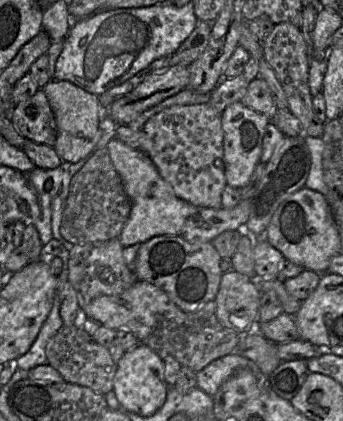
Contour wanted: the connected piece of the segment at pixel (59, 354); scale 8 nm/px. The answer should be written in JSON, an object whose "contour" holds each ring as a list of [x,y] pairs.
{"contour":[[[76,325],[63,326],[54,335],[47,346],[47,363],[67,383],[90,388],[100,395],[106,395],[113,389],[117,364],[113,362],[109,350],[93,341],[91,335]]]}

